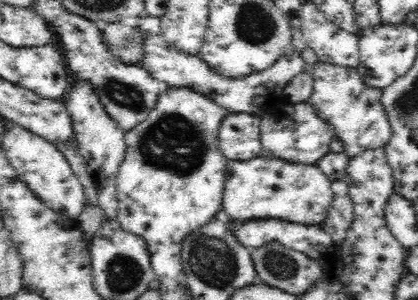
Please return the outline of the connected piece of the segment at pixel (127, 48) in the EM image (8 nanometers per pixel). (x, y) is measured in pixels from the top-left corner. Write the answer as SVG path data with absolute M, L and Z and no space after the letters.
M122 21L104 24L106 44L119 60L138 64L143 58L143 35L137 27L127 26Z

